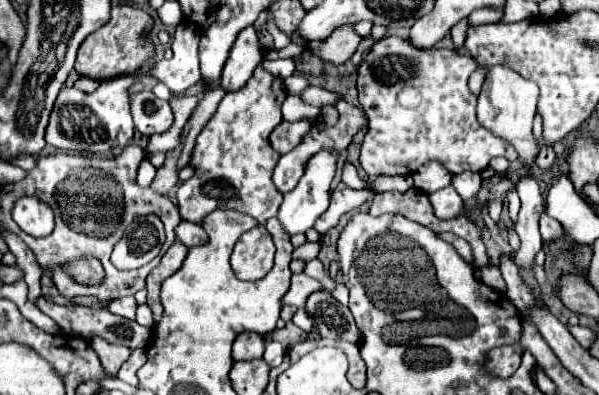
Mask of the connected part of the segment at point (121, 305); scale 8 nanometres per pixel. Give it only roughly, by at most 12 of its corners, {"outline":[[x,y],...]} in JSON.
{"outline":[[118,298],[108,304],[116,316],[134,320],[136,300]]}

